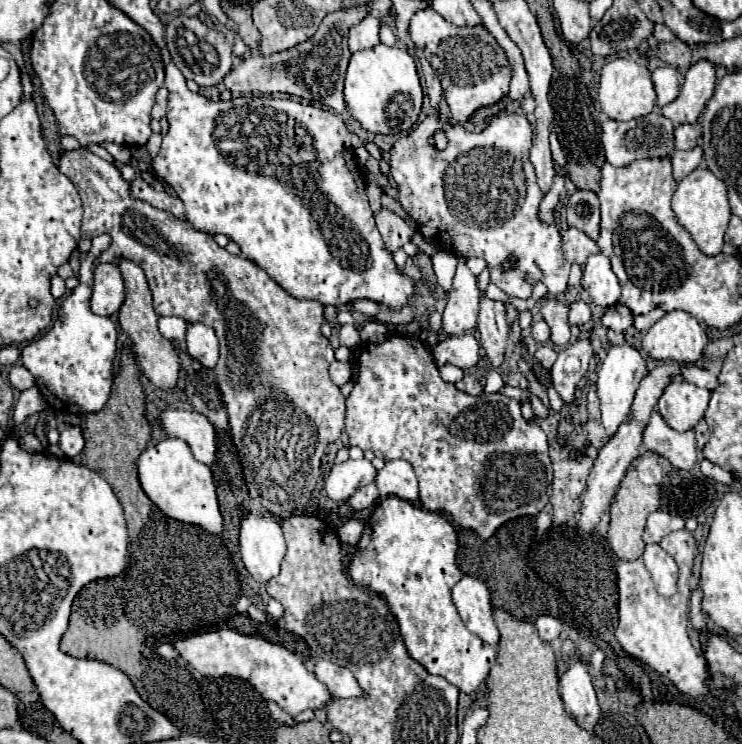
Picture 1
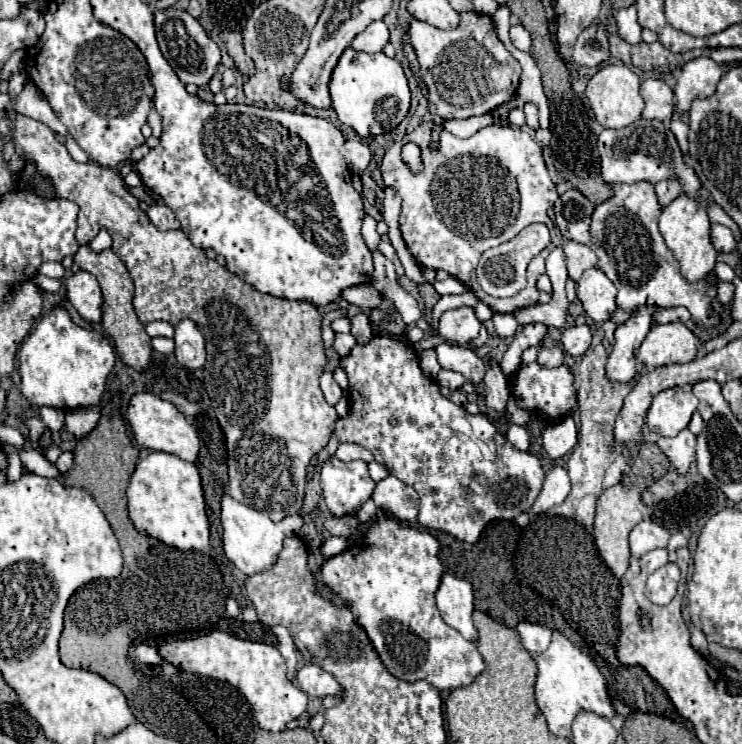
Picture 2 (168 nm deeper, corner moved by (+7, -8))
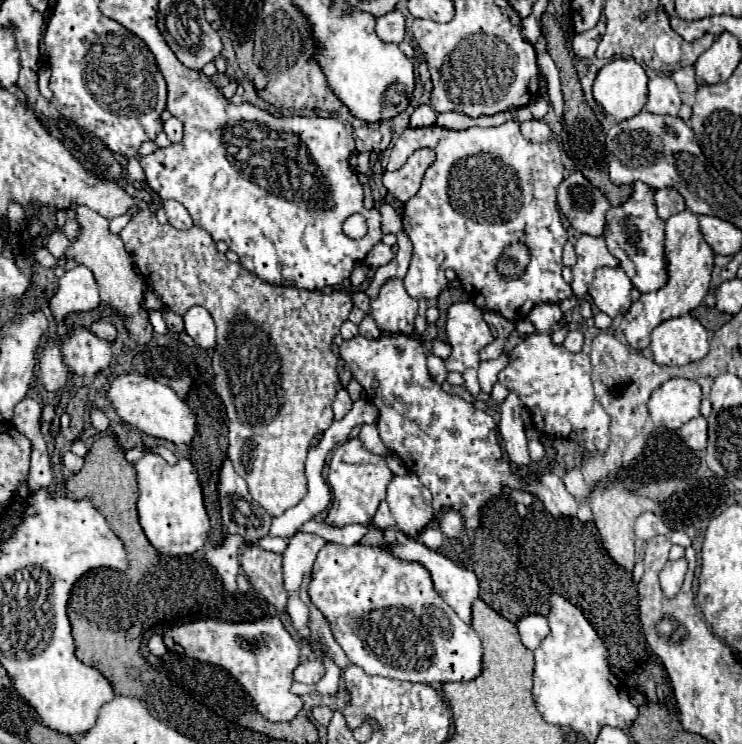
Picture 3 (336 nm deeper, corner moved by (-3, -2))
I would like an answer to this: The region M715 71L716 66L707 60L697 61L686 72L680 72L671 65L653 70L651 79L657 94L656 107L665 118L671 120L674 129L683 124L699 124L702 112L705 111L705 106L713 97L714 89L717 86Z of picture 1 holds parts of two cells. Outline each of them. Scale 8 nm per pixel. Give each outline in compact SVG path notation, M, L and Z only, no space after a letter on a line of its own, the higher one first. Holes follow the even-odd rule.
M699 60L683 72L684 83L679 96L667 106L658 108L673 123L674 129L683 124L699 124L702 112L717 86L716 66L707 60Z
M671 65L653 70L651 79L657 94L657 109L673 102L679 96L684 83L683 72L678 71Z

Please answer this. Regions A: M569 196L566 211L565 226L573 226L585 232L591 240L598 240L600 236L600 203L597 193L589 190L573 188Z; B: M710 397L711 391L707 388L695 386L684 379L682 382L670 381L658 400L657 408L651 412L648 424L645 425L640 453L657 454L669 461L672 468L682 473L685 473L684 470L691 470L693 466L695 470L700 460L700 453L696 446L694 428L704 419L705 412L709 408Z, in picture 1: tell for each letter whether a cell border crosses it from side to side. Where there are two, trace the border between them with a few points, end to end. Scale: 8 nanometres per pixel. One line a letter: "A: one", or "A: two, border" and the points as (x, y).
A: one
B: two, border (657, 408), (662, 419), (674, 429), (678, 431), (693, 429)

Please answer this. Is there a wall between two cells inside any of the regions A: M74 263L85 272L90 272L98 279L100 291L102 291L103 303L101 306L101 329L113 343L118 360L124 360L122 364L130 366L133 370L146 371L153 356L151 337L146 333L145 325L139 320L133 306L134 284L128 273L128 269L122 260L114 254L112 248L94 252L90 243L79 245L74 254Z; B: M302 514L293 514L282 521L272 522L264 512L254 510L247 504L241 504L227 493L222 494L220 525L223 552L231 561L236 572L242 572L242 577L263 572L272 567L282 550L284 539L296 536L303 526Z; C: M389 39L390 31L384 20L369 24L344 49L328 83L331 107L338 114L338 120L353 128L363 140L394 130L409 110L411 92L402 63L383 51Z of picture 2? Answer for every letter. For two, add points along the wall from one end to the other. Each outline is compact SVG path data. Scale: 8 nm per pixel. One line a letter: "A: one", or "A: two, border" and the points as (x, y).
A: one
B: one
C: two, border (349, 47), (369, 52), (383, 51)

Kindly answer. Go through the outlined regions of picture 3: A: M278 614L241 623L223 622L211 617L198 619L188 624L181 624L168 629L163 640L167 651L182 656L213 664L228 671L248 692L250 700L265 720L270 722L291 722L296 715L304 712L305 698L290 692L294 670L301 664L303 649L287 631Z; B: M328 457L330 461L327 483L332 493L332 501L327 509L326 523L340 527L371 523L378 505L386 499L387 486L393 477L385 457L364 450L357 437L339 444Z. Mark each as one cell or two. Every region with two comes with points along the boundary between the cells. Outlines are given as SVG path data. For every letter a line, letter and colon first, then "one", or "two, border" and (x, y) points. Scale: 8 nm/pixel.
A: one
B: one

